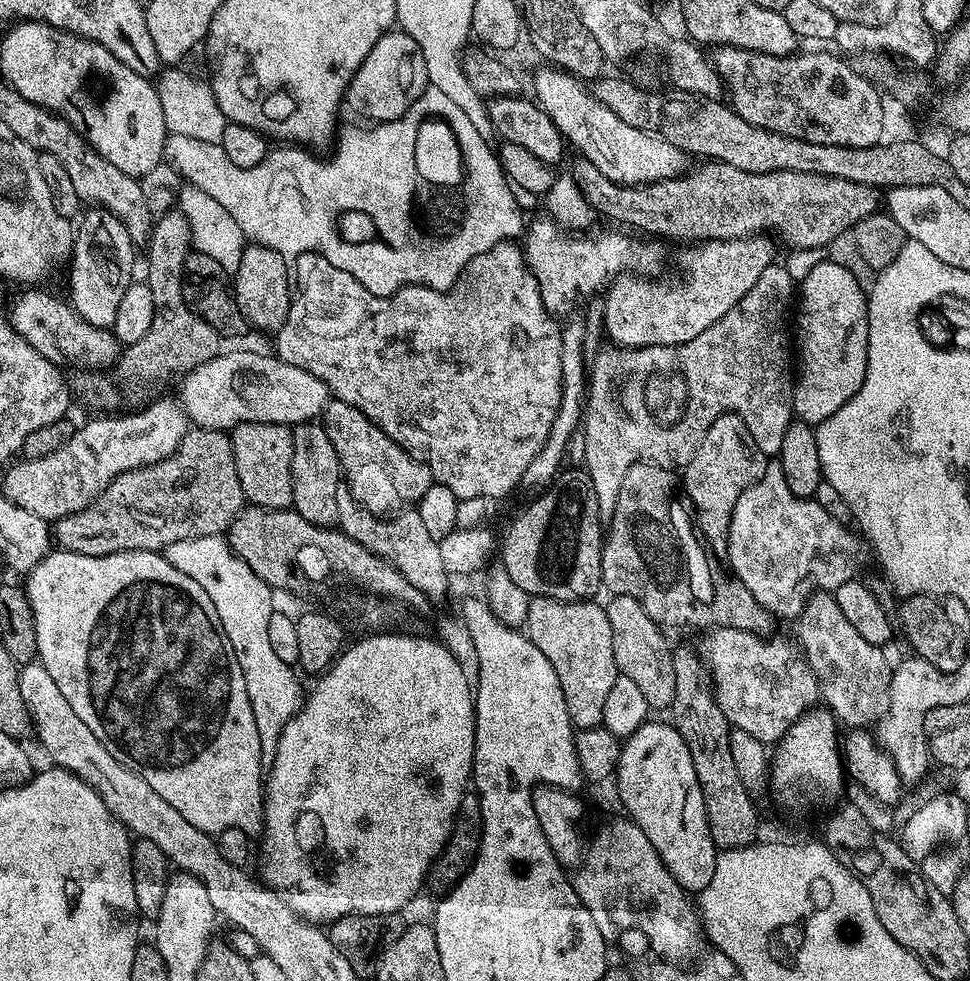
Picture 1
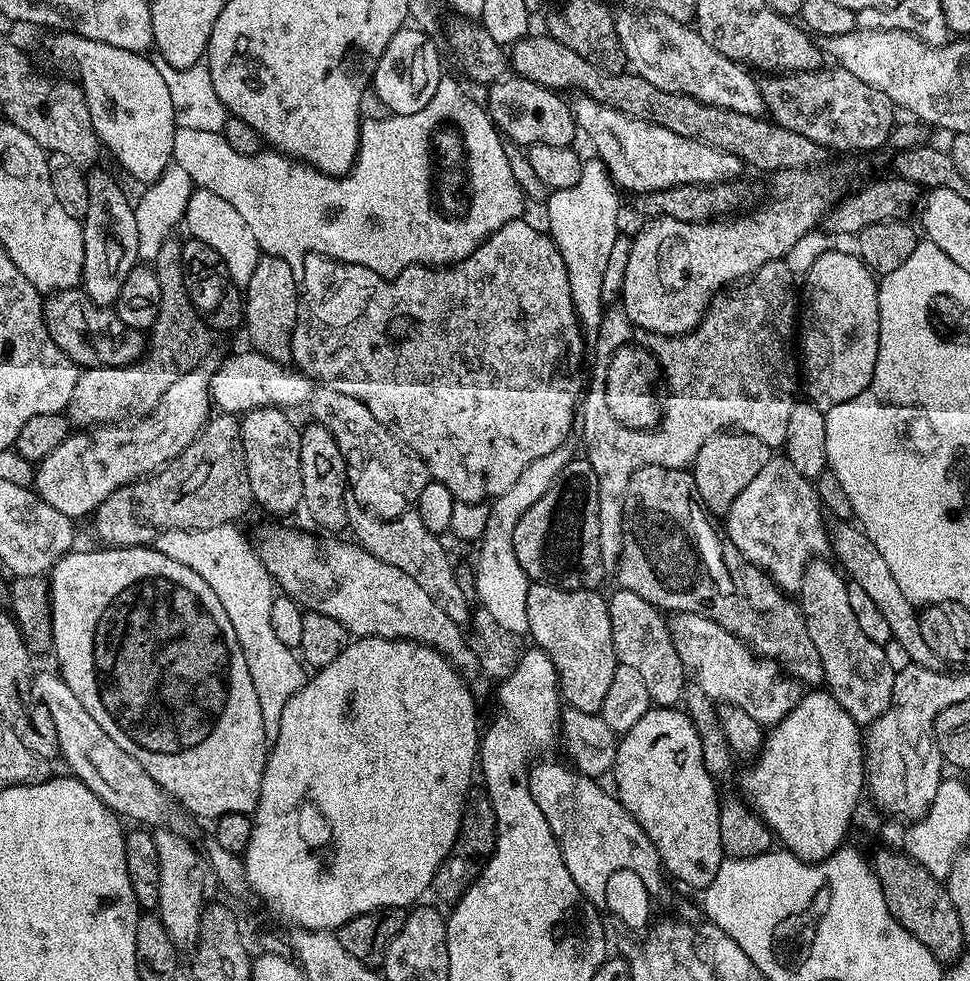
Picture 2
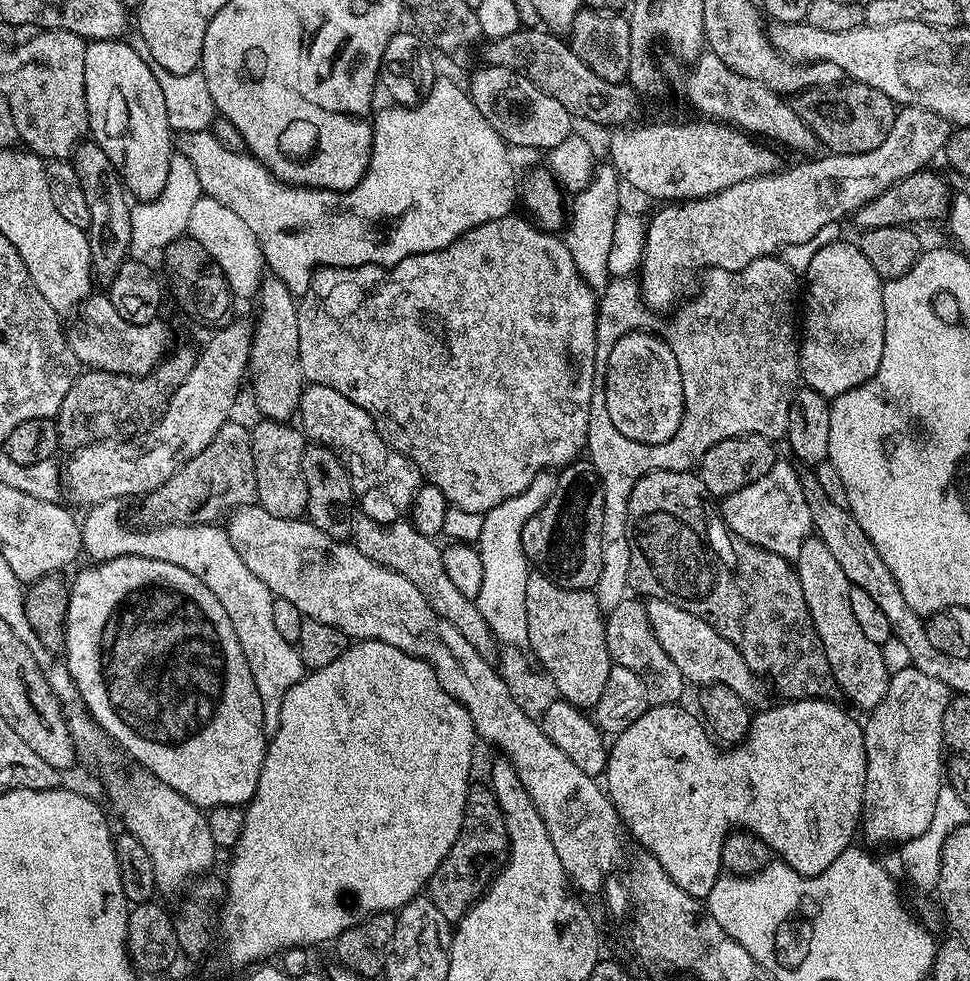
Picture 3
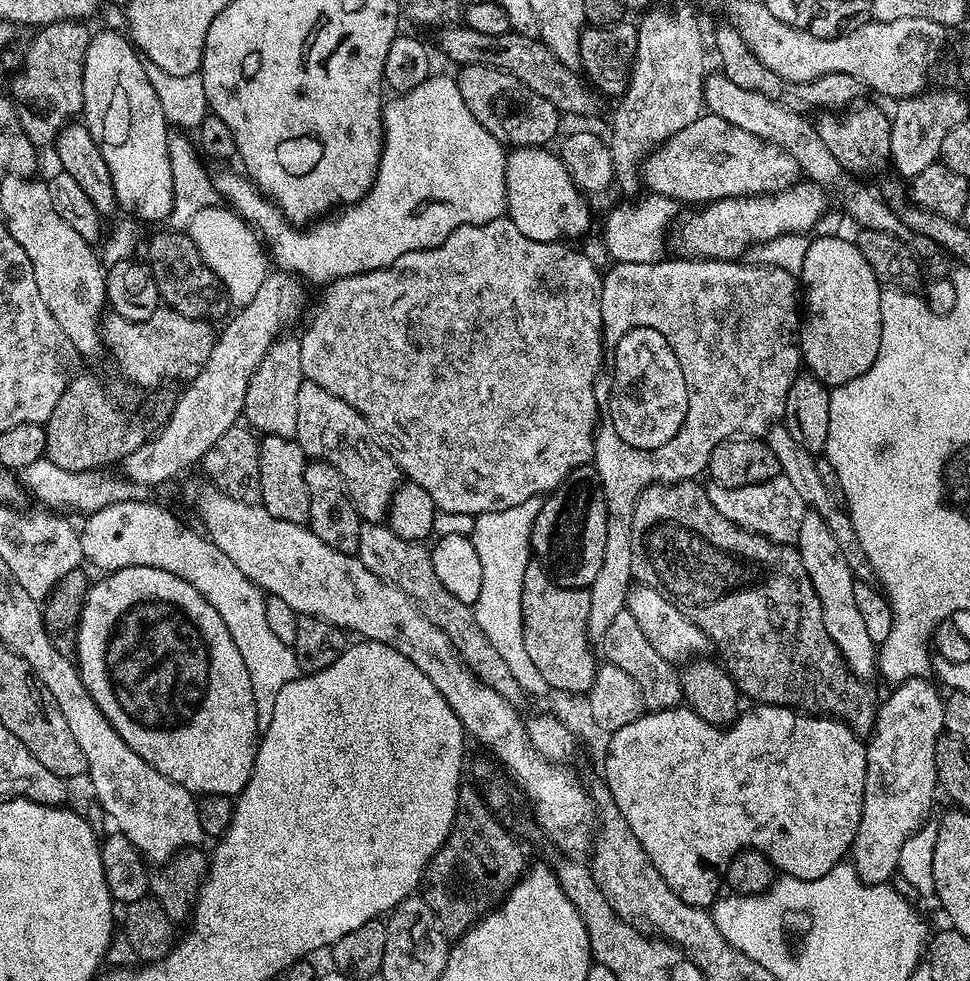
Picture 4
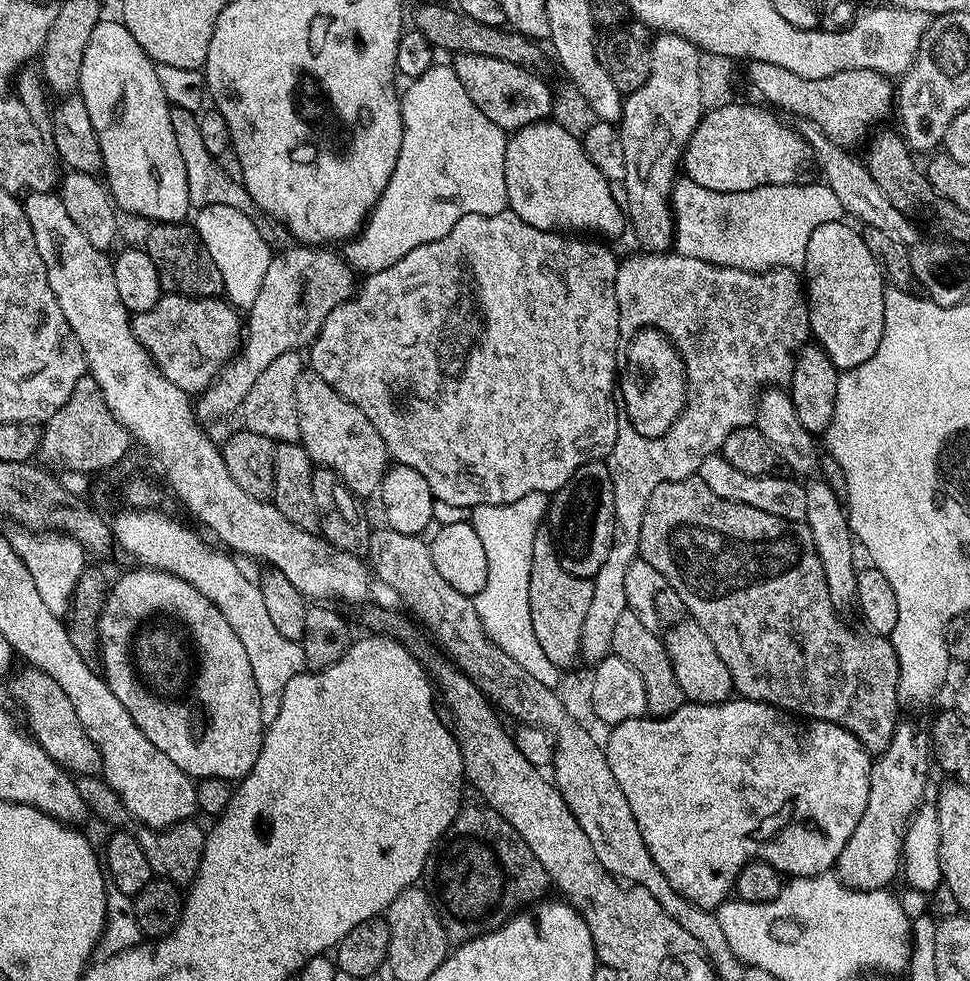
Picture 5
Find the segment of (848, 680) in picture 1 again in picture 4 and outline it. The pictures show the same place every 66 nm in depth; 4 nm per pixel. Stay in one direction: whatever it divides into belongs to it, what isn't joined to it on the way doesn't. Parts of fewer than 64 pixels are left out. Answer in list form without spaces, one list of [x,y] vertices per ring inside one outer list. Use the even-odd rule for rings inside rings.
[[[813,510],[805,511],[796,547],[822,605],[823,625],[826,626],[827,633],[843,654],[848,668],[860,679],[869,679],[878,668],[878,648],[867,633],[866,622],[855,601],[856,577],[846,558],[841,556],[837,539],[827,526],[824,516]]]

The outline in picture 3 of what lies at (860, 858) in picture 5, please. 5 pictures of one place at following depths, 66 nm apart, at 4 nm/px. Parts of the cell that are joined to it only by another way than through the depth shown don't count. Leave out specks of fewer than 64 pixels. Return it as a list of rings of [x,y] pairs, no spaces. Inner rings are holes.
[[[909,666],[891,673],[884,700],[867,713],[868,721],[865,719],[862,724],[864,745],[866,746],[866,786],[864,787],[862,836],[864,832],[865,838],[870,843],[903,846],[910,838],[918,838],[918,834],[924,833],[930,827],[930,821],[934,819],[934,805],[938,802],[938,794],[942,787],[942,773],[946,768],[945,761],[943,759],[940,761],[940,752],[945,751],[944,739],[942,738],[942,714],[946,714],[946,706],[951,702],[953,695],[953,692],[945,684],[938,682],[938,678],[930,678],[927,674],[922,674],[922,670]]]

